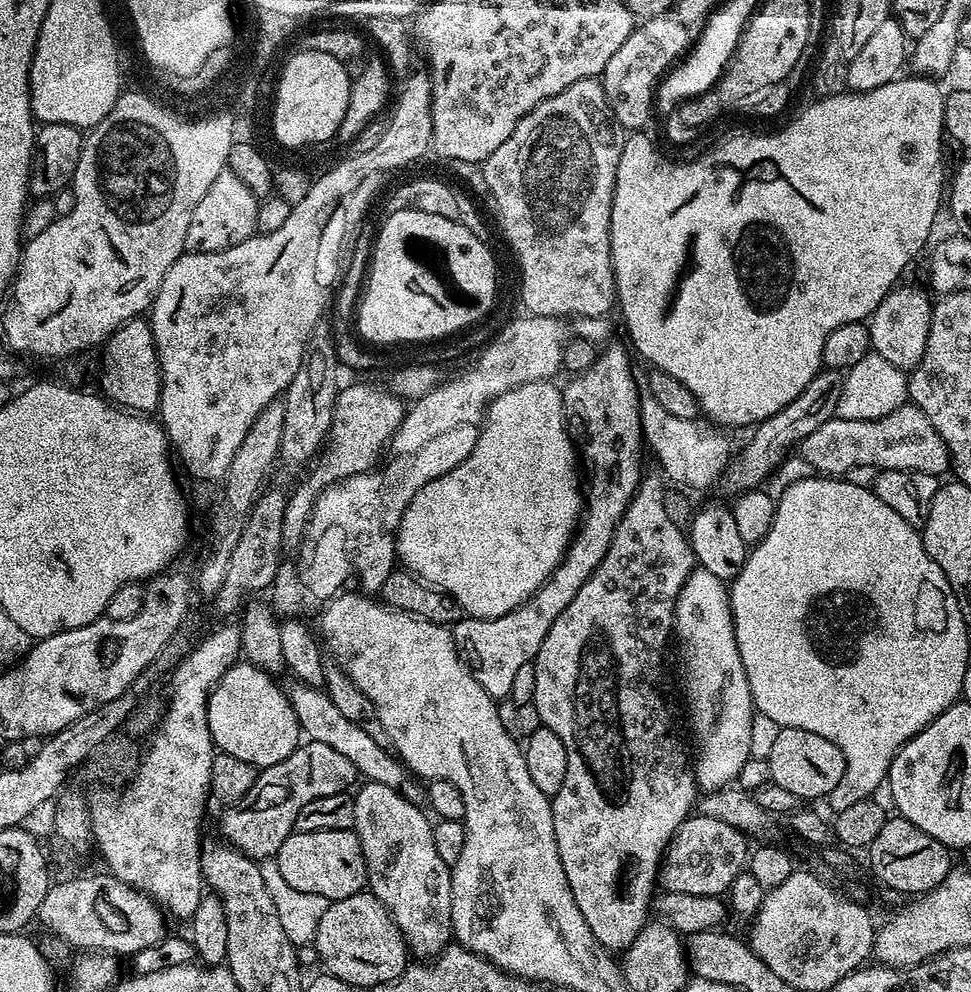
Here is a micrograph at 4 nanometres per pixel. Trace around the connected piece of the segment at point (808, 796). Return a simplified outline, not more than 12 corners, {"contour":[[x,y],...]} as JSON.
{"contour":[[781,728],[771,783],[801,802],[842,782],[842,750],[822,734]]}

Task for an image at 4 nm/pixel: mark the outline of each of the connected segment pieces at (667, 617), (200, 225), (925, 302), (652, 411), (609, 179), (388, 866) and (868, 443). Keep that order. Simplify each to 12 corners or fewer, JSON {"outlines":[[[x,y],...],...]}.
{"outlines":[[[641,479],[538,650],[586,926],[649,919],[693,765],[660,693],[685,531]],[[230,170],[194,208],[185,249],[255,235],[259,199]],[[893,288],[868,320],[872,352],[901,372],[925,353],[931,299]],[[649,396],[640,425],[661,473],[702,490],[727,469],[730,442]],[[599,79],[482,165],[534,316],[608,316],[625,137]],[[373,780],[352,796],[366,884],[417,961],[453,939],[430,820]],[[911,402],[877,420],[835,415],[806,434],[813,473],[854,466],[950,468],[948,448]]]}

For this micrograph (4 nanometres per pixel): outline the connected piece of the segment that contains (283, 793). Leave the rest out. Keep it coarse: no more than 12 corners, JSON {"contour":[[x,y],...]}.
{"contour":[[308,740],[223,809],[221,837],[275,857],[306,802],[348,792],[354,762]]}

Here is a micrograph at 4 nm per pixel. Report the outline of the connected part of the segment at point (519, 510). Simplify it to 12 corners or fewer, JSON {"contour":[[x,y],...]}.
{"contour":[[564,393],[494,398],[414,494],[407,571],[502,618],[551,578],[586,496]]}

